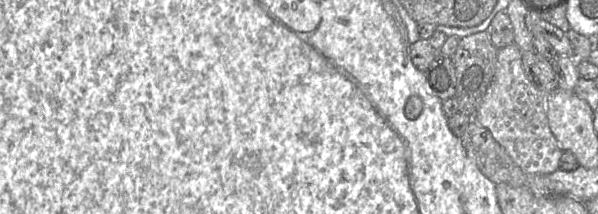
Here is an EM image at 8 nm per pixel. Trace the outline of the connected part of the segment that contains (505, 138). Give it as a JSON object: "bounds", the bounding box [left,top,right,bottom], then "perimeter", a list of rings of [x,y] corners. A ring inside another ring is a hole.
{"bounds":[473,43,562,175],"perimeter":[[[512,43],[497,50],[496,71],[473,120],[490,131],[511,159],[525,173],[550,175],[559,169],[562,150],[552,134],[547,118],[547,94],[526,76],[522,65],[523,51]]]}

